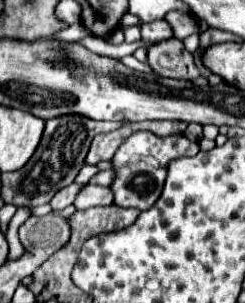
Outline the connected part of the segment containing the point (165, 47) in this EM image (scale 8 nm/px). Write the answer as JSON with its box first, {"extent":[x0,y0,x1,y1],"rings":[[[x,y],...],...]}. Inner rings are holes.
{"extent":[149,39,199,79],"rings":[[[179,39],[173,41],[161,41],[149,47],[149,67],[153,73],[173,79],[197,79],[199,69],[195,67],[193,55],[185,49],[185,45]]]}

